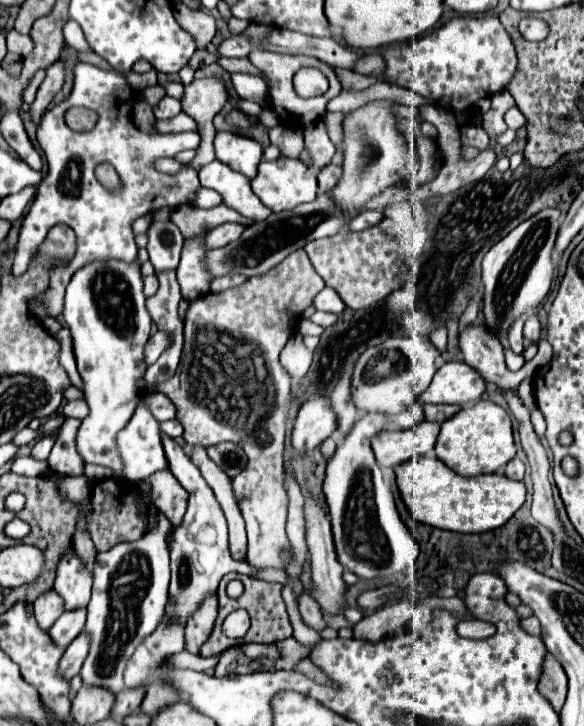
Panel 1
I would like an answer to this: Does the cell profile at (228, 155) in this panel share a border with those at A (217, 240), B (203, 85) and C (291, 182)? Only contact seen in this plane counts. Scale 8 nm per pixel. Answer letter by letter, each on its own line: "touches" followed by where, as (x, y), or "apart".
A: apart
B: touches (213, 144)
C: touches (257, 169)

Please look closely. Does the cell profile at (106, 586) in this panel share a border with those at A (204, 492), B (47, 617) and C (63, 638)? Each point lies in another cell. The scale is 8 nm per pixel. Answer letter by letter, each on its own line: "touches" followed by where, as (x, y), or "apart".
A: touches (169, 580)
B: apart
C: touches (86, 617)

